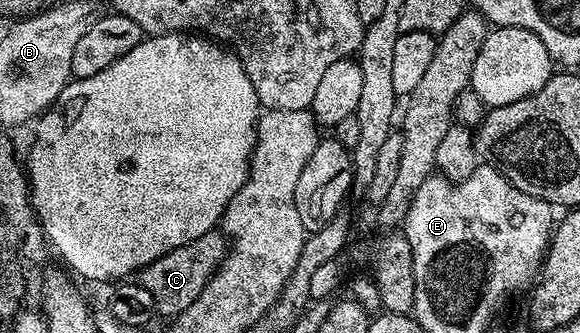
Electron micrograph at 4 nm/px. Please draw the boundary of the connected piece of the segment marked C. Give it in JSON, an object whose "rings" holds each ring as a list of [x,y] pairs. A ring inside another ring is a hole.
{"rings":[[[213,229],[202,233],[198,241],[190,241],[190,245],[182,245],[142,268],[138,272],[138,282],[154,299],[156,315],[175,317],[190,309],[190,305],[194,305],[204,286],[212,280],[212,274],[220,268],[220,262],[224,260],[225,254],[225,236],[219,230]]]}

